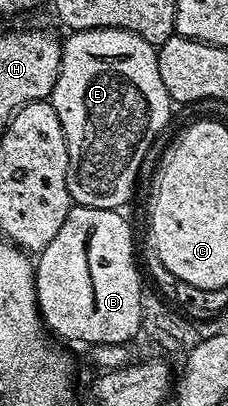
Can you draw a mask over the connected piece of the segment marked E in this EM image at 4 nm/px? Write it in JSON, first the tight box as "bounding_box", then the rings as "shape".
{"bounding_box":[51,29,171,211],"shape":[[[87,29],[86,31],[74,31],[64,40],[61,49],[61,68],[59,77],[53,86],[51,102],[55,113],[59,113],[59,125],[63,125],[63,133],[67,141],[67,189],[69,198],[76,206],[94,207],[95,209],[107,209],[115,211],[124,208],[124,203],[133,195],[133,186],[138,186],[138,175],[140,173],[140,163],[143,161],[144,154],[153,141],[157,138],[158,133],[170,126],[171,123],[171,100],[167,93],[167,85],[163,85],[163,77],[159,77],[159,61],[157,60],[157,47],[152,43],[143,41],[130,31],[123,29]]]}

